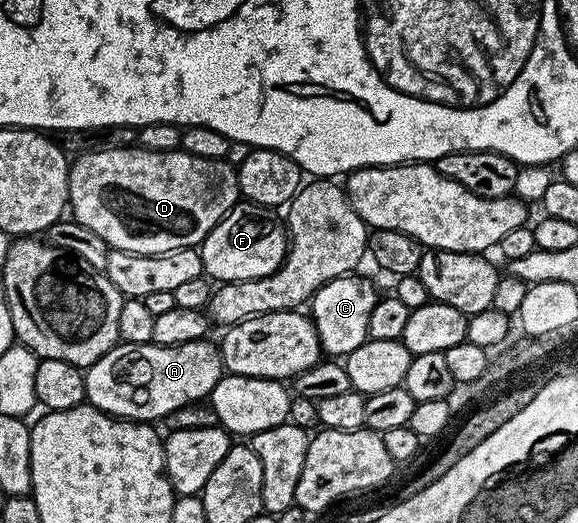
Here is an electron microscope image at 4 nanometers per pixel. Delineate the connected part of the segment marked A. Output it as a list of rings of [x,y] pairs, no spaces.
[[[202,338],[191,343],[177,344],[175,347],[162,347],[154,342],[120,342],[113,349],[109,349],[109,353],[102,355],[92,367],[86,368],[86,402],[107,415],[114,415],[117,419],[151,423],[163,420],[169,413],[185,405],[206,400],[217,385],[217,381],[225,374],[218,346],[214,342],[212,344],[207,342],[206,338]]]

